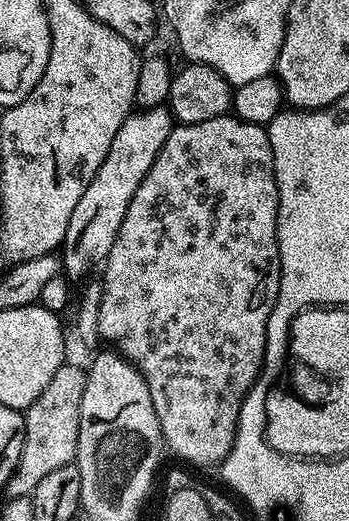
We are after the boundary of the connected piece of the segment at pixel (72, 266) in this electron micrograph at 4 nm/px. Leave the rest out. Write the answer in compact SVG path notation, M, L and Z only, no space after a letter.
M166 105L133 112L125 124L121 124L117 136L113 136L113 144L109 144L105 160L101 160L101 168L97 168L97 176L89 180L81 200L77 200L77 208L73 208L73 217L69 219L69 228L65 228L61 270L68 279L83 278L95 265L96 269L107 261L113 240L117 240L121 220L125 220L125 212L129 212L129 200L133 200L133 192L141 188L145 172L149 172L153 160L157 160L157 152L161 152L165 140L169 140L172 129L173 115Z

